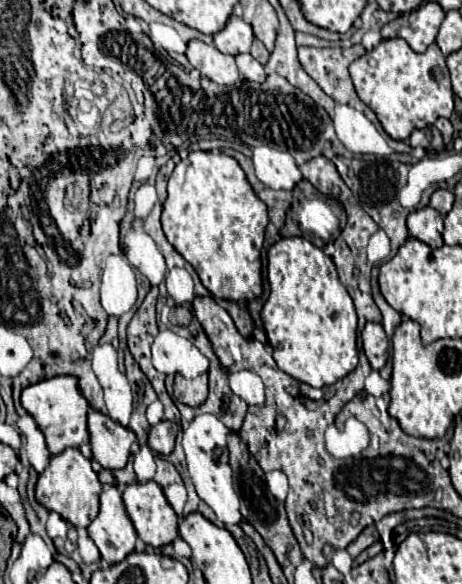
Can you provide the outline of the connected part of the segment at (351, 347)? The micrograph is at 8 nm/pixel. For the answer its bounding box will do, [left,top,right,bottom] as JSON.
[262,237,358,387]

